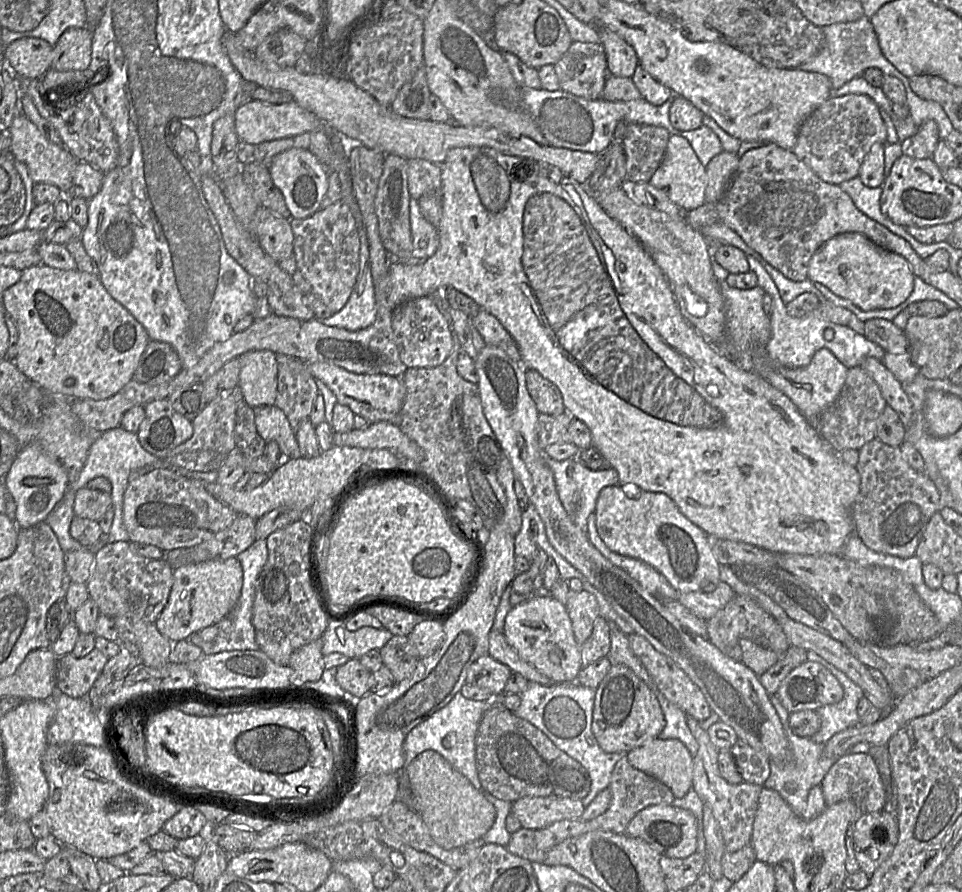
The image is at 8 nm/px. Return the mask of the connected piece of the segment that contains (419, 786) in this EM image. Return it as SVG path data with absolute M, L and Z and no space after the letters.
M433 750L422 752L399 772L396 800L418 813L434 842L446 850L483 840L496 819L496 809L485 795Z

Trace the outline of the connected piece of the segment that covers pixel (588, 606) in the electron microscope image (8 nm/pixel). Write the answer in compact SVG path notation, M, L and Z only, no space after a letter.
M570 589L564 605L571 620L575 640L579 646L582 646L590 636L596 618L600 616L598 602L593 594L584 589L579 592Z

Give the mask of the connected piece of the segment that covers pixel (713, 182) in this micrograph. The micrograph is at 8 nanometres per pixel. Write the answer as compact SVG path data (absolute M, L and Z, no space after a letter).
M722 151L706 166L708 184L706 201L717 203L726 193L738 168L740 157L737 153Z

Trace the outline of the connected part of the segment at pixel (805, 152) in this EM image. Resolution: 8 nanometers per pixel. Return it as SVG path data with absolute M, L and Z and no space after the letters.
M863 94L832 97L803 122L792 151L820 179L839 185L859 174L865 156L875 144L884 144L887 127L875 101Z

